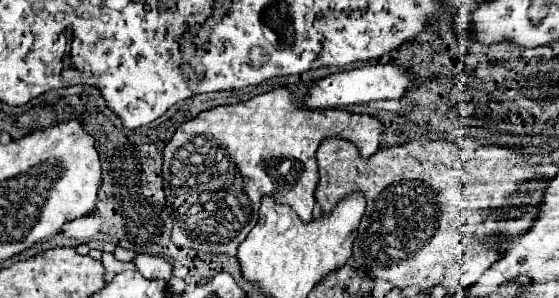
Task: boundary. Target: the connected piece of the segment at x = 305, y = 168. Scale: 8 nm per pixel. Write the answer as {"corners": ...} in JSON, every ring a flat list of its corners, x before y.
{"corners":[[286,87,256,95,244,103,218,105,198,113,176,129,164,149,164,193,170,217,174,219,172,239,180,245,190,245,200,253,236,255,238,245,248,237,258,221,262,195,274,195,280,203,290,203,302,221,312,219,314,189,318,187,316,149,324,137,350,137,358,145,362,157,370,157,380,147,384,123,372,115,350,113,342,109,306,109,294,105,294,95]]}

